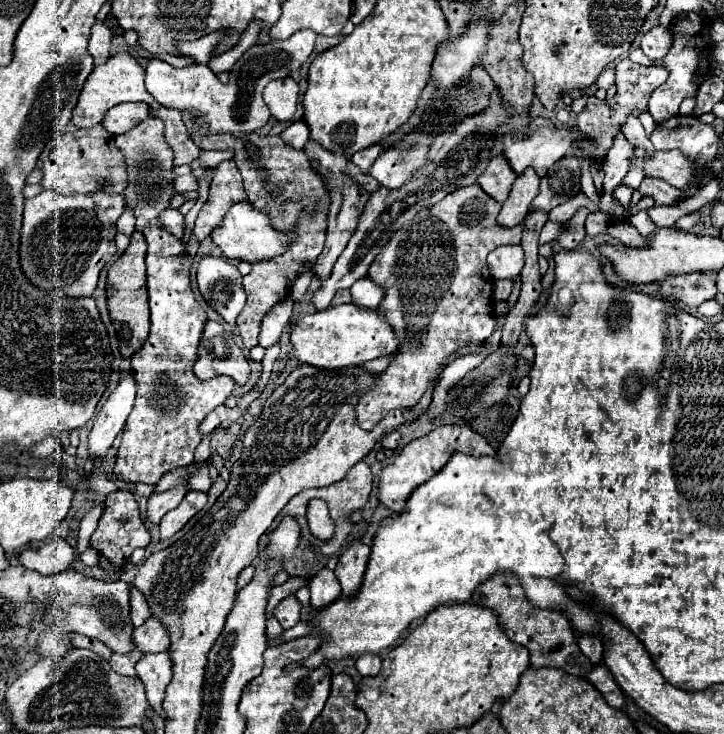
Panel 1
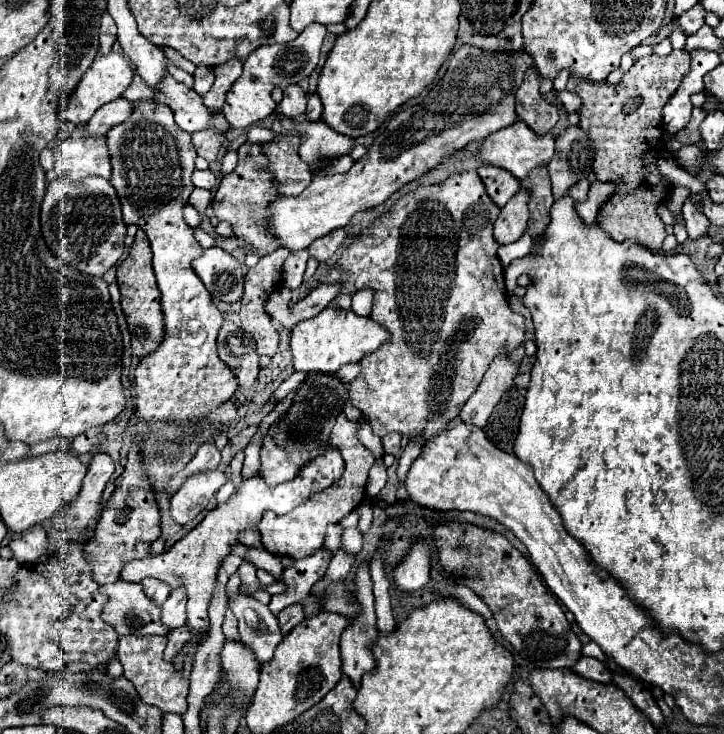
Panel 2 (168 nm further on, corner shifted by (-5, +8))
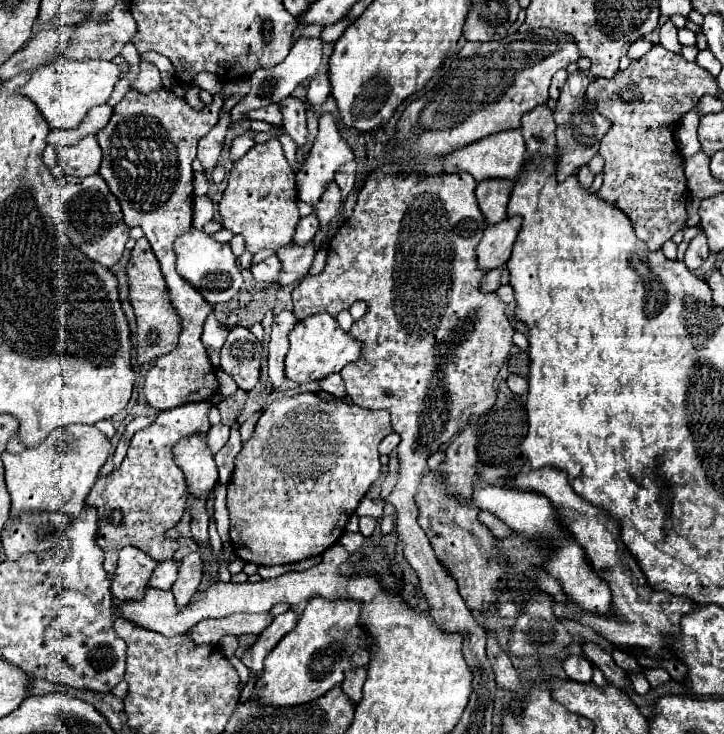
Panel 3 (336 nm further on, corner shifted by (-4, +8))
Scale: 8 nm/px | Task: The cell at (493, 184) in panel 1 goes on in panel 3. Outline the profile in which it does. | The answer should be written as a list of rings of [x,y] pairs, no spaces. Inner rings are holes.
[[[483,180],[477,184],[477,190],[475,190],[477,204],[489,226],[505,218],[511,188],[513,188],[513,182],[509,180]]]

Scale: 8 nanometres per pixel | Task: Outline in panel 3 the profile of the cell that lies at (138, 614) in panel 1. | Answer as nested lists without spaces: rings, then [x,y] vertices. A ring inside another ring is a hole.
[[[175,560],[159,562],[155,572],[153,572],[153,576],[151,576],[149,586],[151,588],[159,588],[159,590],[171,590],[173,582],[177,580],[177,568],[179,568],[179,564]]]

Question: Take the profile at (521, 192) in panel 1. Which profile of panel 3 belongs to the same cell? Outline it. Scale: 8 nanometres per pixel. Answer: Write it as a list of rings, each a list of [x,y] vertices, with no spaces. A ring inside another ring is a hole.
[[[507,218],[501,224],[495,224],[485,230],[481,242],[477,244],[477,266],[483,272],[493,268],[501,268],[509,256],[511,246],[517,238],[521,226],[521,218]]]

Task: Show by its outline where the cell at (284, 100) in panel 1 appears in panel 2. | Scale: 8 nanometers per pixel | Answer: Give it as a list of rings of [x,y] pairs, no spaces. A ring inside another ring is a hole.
[[[300,84],[286,86],[282,92],[282,100],[276,106],[276,110],[288,118],[296,118],[304,114],[306,110],[306,92],[300,88]]]

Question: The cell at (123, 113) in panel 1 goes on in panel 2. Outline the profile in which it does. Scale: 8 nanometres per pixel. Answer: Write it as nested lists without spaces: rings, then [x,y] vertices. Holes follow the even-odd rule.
[[[126,98],[112,100],[110,104],[104,104],[102,108],[98,108],[98,112],[92,116],[90,124],[86,124],[86,134],[96,132],[94,136],[102,136],[116,124],[122,124],[124,120],[128,120],[132,112],[134,112],[134,104],[130,100],[126,100]]]

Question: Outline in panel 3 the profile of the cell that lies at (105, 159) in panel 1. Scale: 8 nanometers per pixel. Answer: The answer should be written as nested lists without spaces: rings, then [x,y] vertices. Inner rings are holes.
[[[87,136],[75,146],[55,146],[55,150],[57,150],[57,164],[63,168],[65,174],[83,178],[99,172],[101,148],[95,136]]]

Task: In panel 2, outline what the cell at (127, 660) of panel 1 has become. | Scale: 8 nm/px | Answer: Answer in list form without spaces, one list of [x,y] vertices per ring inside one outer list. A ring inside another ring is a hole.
[[[122,636],[118,644],[118,658],[124,666],[124,676],[136,686],[142,702],[150,706],[158,706],[164,714],[174,712],[174,714],[184,714],[188,704],[188,682],[190,682],[190,670],[186,668],[186,680],[174,672],[172,662],[164,662],[162,652],[166,648],[166,636]]]

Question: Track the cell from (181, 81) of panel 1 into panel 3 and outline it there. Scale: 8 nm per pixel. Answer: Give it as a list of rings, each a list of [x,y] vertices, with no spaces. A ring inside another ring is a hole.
[[[301,38],[301,40],[297,40],[295,46],[289,52],[289,56],[281,64],[277,64],[273,68],[259,68],[257,72],[253,72],[253,76],[251,76],[251,92],[231,110],[231,118],[237,122],[249,110],[255,110],[255,108],[261,108],[261,106],[269,106],[269,104],[281,102],[283,98],[291,96],[291,92],[303,80],[307,80],[307,78],[317,74],[319,64],[321,64],[321,42],[319,42],[319,38]]]

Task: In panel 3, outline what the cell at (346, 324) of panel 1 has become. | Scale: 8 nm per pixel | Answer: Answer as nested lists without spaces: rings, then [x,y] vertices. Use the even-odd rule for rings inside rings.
[[[313,314],[289,332],[289,352],[285,356],[285,376],[297,384],[307,384],[315,380],[323,380],[333,372],[341,372],[343,366],[357,360],[361,354],[361,344],[353,340],[347,332],[343,332],[337,320],[329,314]]]

